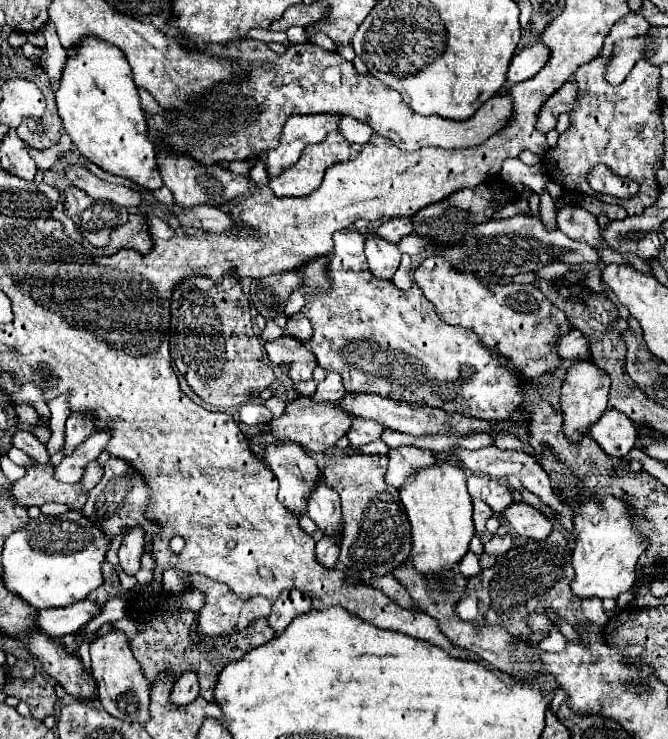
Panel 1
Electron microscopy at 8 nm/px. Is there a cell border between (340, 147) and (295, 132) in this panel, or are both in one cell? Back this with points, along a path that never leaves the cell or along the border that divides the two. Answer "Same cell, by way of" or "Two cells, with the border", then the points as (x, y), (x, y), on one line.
Two cells, with the border (283, 170), (296, 164), (297, 160), (301, 157), (302, 151), (307, 146), (323, 143), (323, 140), (331, 132), (338, 129)

